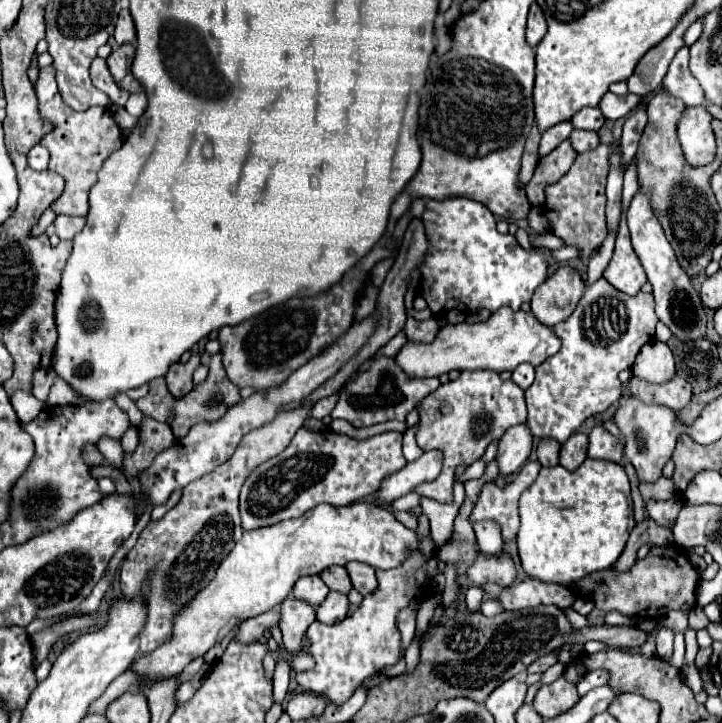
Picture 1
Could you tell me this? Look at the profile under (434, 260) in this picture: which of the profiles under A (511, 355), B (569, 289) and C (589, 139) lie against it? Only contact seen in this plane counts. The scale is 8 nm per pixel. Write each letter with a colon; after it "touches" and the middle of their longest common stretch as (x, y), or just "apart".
A: touches (507, 305)
B: touches (536, 288)
C: apart

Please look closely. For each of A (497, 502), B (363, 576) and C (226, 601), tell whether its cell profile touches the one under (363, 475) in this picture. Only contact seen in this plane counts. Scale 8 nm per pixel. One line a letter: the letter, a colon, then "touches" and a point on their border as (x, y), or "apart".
A: apart
B: apart
C: touches (306, 511)

